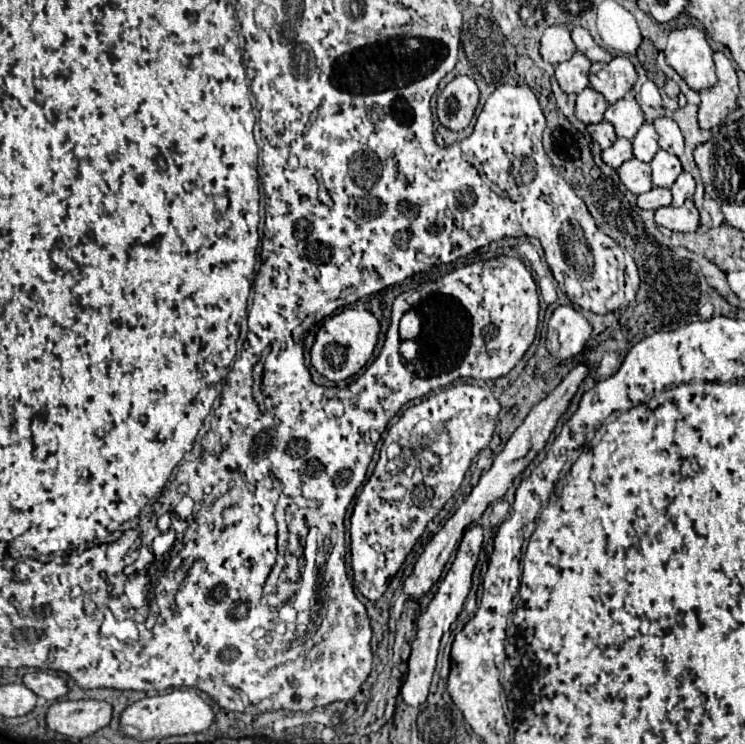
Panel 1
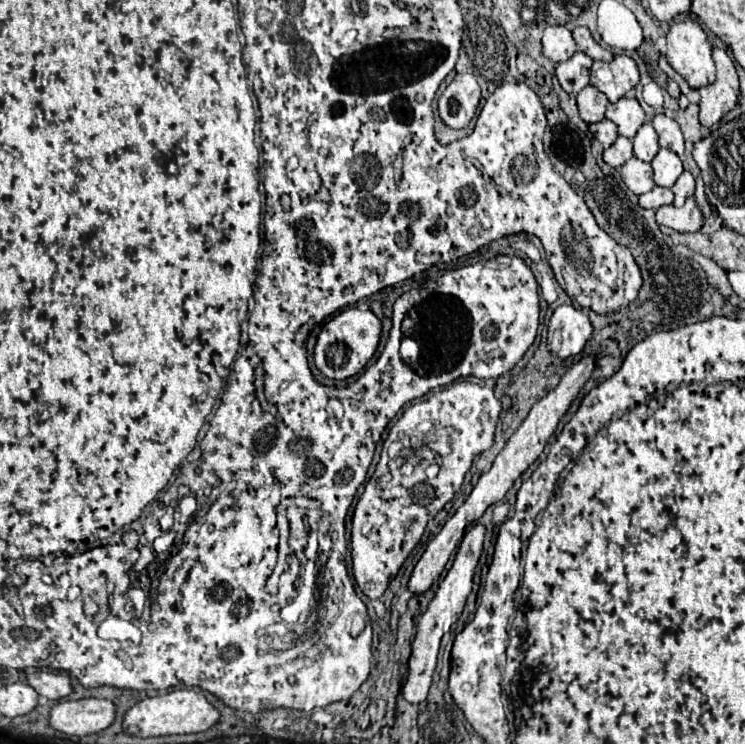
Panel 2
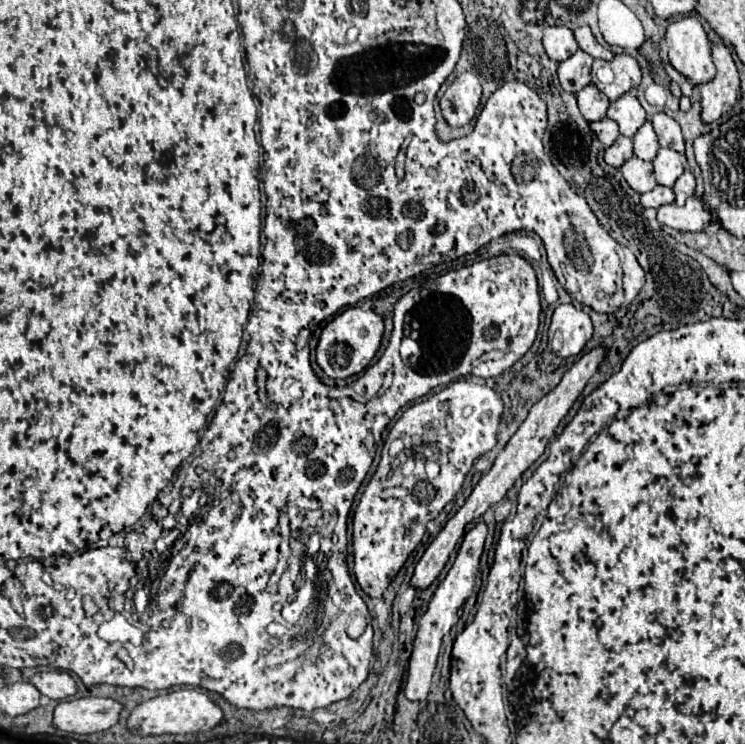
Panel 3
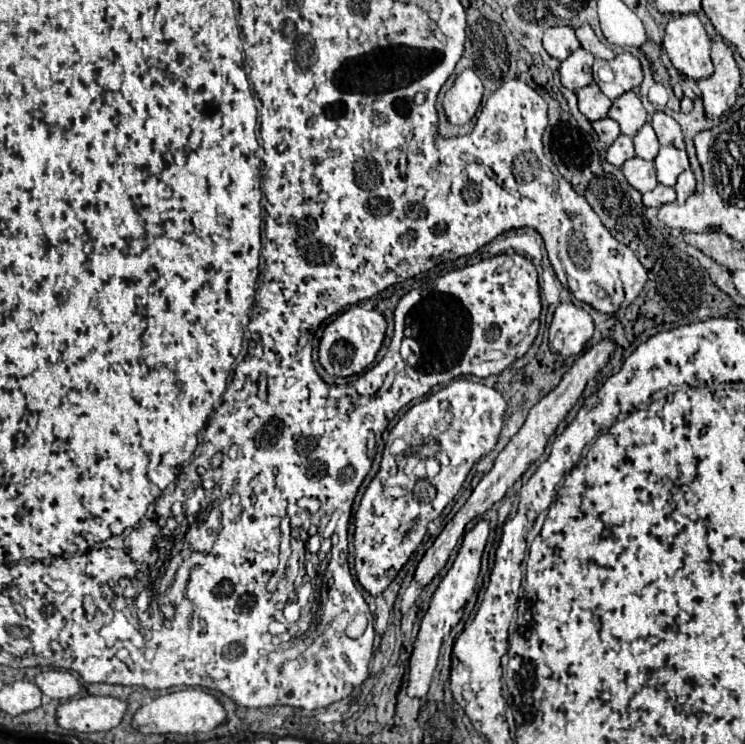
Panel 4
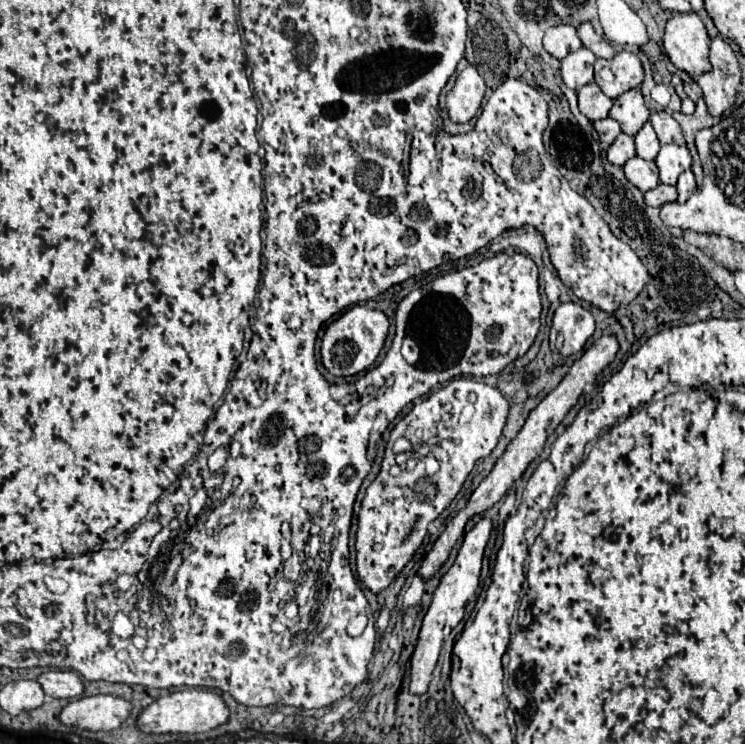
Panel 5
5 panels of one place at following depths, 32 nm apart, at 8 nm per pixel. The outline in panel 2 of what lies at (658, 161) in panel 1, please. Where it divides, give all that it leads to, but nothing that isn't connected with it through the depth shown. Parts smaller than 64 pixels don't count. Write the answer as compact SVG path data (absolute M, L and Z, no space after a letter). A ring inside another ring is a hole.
M660 148L658 154L654 156L652 170L654 170L654 184L666 186L666 188L670 188L684 172L682 160L674 152L668 152L666 148Z

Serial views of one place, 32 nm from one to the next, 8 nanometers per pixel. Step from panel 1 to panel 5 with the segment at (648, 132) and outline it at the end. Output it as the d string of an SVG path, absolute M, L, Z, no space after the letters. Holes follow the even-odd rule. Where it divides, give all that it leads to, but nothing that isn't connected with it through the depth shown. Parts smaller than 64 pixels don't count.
M646 122L642 126L642 130L634 136L634 144L636 144L636 156L640 156L644 160L654 160L658 156L660 142L658 142L658 136L650 122Z

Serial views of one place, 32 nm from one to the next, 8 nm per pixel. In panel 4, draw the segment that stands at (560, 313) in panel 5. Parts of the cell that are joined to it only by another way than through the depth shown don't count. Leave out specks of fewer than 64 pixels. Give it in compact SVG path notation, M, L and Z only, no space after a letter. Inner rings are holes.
M560 304L550 324L550 350L568 358L580 354L594 334L594 322L588 312L574 304Z

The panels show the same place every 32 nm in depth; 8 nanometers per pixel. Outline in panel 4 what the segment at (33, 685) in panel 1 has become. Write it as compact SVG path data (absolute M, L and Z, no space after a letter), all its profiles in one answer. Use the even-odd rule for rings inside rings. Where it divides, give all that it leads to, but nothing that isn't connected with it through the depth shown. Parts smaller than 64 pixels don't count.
M66 670L38 672L32 678L32 682L42 690L42 694L46 694L54 700L68 700L80 692L80 684L78 684L76 676L72 676Z

